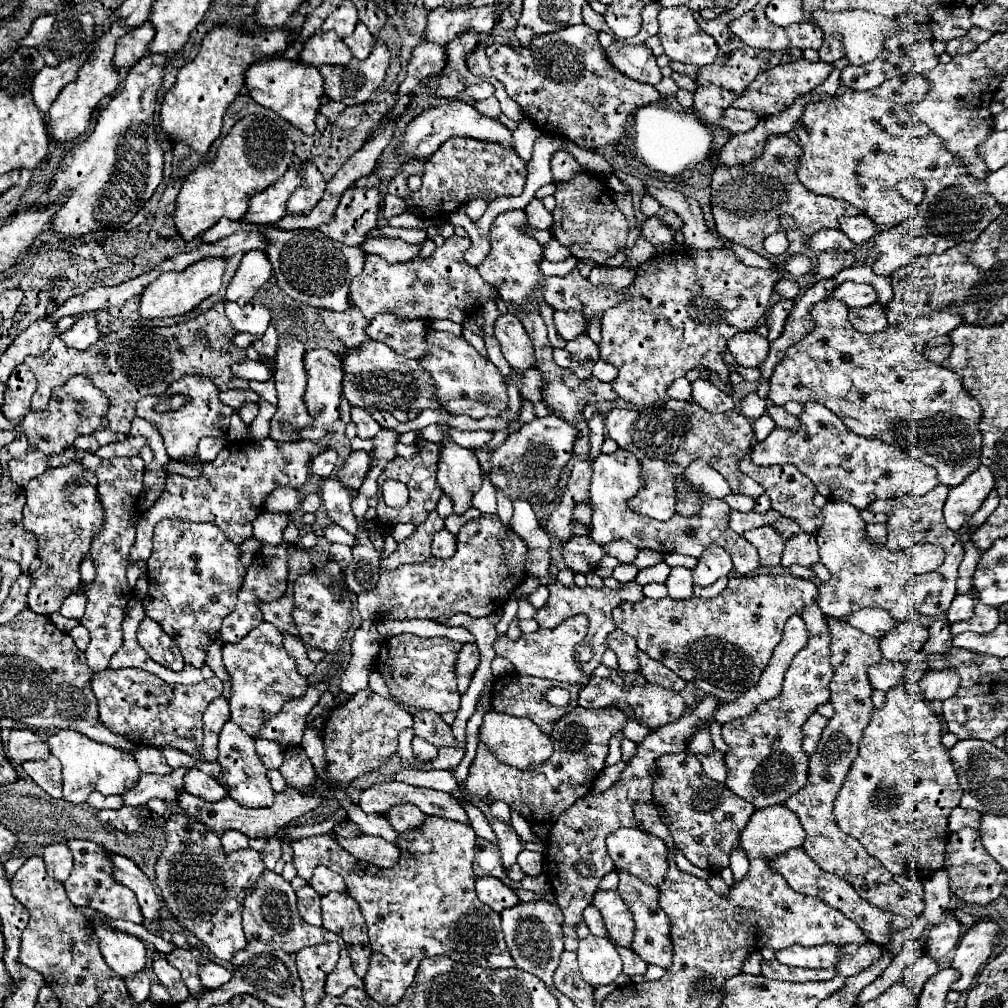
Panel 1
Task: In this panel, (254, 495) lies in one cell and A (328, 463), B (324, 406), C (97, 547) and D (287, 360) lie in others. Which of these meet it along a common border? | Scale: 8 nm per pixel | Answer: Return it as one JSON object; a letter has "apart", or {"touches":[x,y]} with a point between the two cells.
{"A":{"touches":[322,451]},"B":{"touches":[312,440]},"C":{"touches":[134,539]},"D":{"touches":[280,442]}}

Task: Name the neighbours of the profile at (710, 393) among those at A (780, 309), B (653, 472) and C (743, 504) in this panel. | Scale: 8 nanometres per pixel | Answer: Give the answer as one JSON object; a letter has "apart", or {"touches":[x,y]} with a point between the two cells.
{"A":"apart","B":{"touches":[710,411]},"C":"apart"}

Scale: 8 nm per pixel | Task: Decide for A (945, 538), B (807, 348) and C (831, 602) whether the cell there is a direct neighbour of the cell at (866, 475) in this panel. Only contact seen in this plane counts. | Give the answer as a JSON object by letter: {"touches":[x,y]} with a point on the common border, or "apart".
{"A":{"touches":[914,494]},"B":{"touches":[875,438]},"C":{"touches":[845,502]}}

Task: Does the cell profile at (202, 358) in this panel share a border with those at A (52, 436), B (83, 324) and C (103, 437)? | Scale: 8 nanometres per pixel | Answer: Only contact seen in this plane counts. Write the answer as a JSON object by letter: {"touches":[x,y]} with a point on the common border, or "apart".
{"A":{"touches":[65,383]},"B":{"touches":[74,347]},"C":{"touches":[117,431]}}

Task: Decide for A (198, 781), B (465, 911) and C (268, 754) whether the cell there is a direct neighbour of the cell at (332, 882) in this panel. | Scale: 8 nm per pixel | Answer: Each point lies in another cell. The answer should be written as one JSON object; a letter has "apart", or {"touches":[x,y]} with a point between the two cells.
{"A":"apart","B":{"touches":[333,871]},"C":"apart"}

